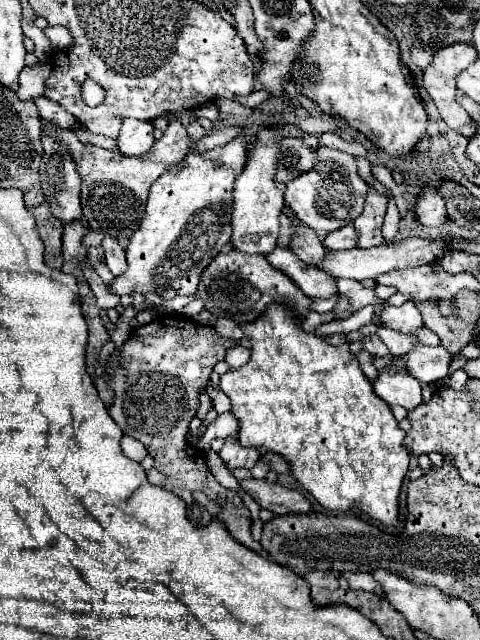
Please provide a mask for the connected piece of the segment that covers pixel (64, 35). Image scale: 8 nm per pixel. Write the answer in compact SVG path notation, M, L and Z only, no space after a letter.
M46 27L44 29L44 35L50 39L52 43L52 49L68 49L72 45L72 37L70 37L70 31L66 27Z

